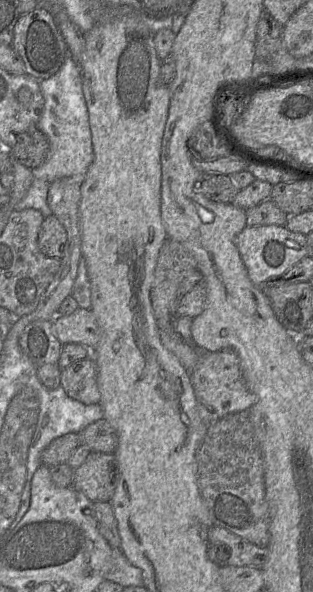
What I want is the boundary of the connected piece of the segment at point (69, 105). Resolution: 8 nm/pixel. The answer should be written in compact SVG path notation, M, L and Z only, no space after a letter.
M69 51L60 69L51 77L40 80L40 88L44 107L38 127L48 137L50 152L47 159L32 170L33 177L49 183L64 177L85 177L94 160L94 153L80 68Z

